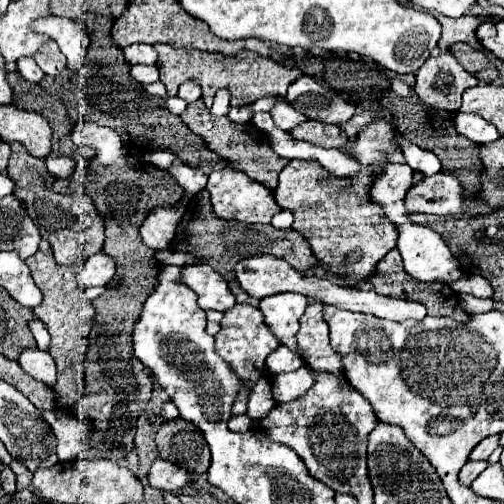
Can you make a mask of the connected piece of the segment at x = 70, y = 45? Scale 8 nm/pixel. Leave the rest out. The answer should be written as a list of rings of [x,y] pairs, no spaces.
[[[45,15],[33,21],[33,31],[49,35],[53,41],[57,41],[61,53],[67,57],[69,69],[75,71],[83,67],[83,61],[89,49],[89,35],[81,23],[69,17]]]

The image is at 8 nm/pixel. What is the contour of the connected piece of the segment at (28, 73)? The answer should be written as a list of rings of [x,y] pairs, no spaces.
[[[31,57],[19,59],[19,61],[17,61],[17,69],[19,69],[19,73],[21,73],[27,81],[33,81],[33,83],[39,83],[39,81],[43,79],[43,75],[45,75],[45,73],[37,67],[35,59],[31,59]]]

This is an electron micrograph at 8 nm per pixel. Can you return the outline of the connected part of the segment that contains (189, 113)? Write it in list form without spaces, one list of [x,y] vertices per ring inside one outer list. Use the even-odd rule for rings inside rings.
[[[197,99],[193,103],[187,105],[185,113],[181,115],[183,123],[189,125],[197,135],[201,135],[207,143],[207,147],[215,153],[219,153],[223,159],[231,161],[231,167],[237,169],[237,171],[245,171],[251,179],[257,179],[259,183],[263,183],[265,187],[269,189],[275,189],[277,187],[277,175],[279,171],[287,165],[285,157],[279,157],[271,143],[269,143],[269,137],[259,131],[253,123],[231,123],[227,117],[215,117],[211,115],[211,111],[205,107],[203,99]]]

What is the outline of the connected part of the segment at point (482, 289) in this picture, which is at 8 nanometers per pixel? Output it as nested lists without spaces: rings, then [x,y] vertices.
[[[463,275],[457,283],[451,283],[451,289],[457,293],[467,293],[473,297],[481,297],[481,299],[489,299],[493,297],[493,287],[489,287],[489,281],[483,279],[481,275]]]

